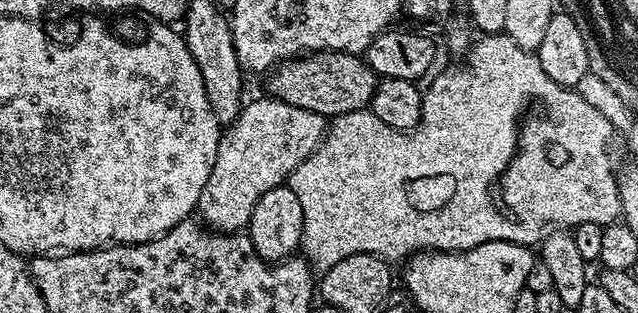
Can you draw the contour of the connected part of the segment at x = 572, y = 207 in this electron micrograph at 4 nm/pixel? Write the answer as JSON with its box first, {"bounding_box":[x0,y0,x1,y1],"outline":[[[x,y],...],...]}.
{"bounding_box":[288,34,618,274],"outline":[[[485,34],[479,35],[465,55],[466,65],[463,68],[450,68],[447,72],[440,73],[438,80],[431,82],[430,89],[427,87],[423,91],[422,117],[411,132],[401,132],[392,130],[392,126],[384,126],[384,122],[380,122],[380,118],[376,118],[376,114],[372,114],[369,110],[333,117],[318,149],[290,173],[288,187],[292,190],[292,194],[296,194],[296,198],[300,201],[300,210],[304,214],[300,252],[315,273],[321,274],[332,270],[336,262],[344,262],[344,258],[352,258],[352,254],[372,254],[387,262],[395,262],[394,260],[402,262],[427,250],[467,252],[470,248],[493,240],[527,246],[537,245],[551,226],[573,226],[594,222],[594,204],[586,204],[586,208],[582,208],[582,200],[598,200],[598,196],[594,196],[594,192],[586,188],[590,180],[602,180],[602,184],[606,184],[606,216],[602,216],[602,204],[598,204],[598,224],[605,226],[615,223],[610,219],[610,208],[614,208],[614,190],[618,187],[615,153],[606,156],[606,148],[602,148],[602,156],[566,156],[566,148],[562,148],[562,140],[566,140],[566,136],[558,132],[558,128],[562,128],[562,120],[554,116],[554,104],[550,104],[546,96],[538,96],[538,92],[526,92],[526,96],[518,96],[518,100],[498,100],[498,88],[494,88],[494,96],[490,96],[490,92],[486,92],[486,88],[490,88],[490,72],[502,72],[502,76],[506,76],[506,72],[526,72],[526,64],[498,64],[498,60],[490,60],[494,52],[482,52],[486,44],[490,44],[490,39]]]}

